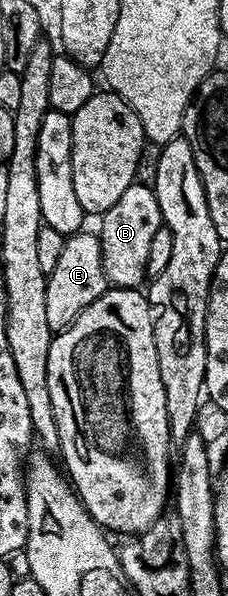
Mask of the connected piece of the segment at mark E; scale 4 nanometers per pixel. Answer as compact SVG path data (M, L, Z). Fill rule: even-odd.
M82 229L76 235L70 235L63 245L63 253L59 253L59 262L45 280L47 285L47 325L54 333L65 331L103 293L110 290L111 284L104 273L103 249L97 233Z

